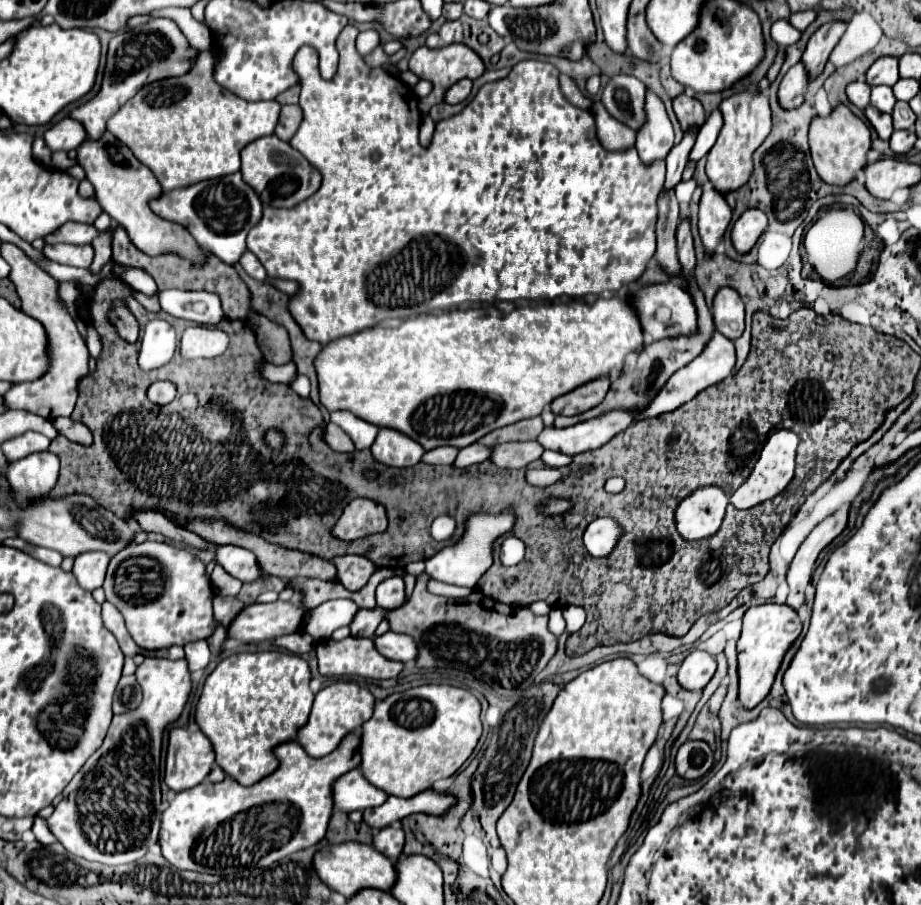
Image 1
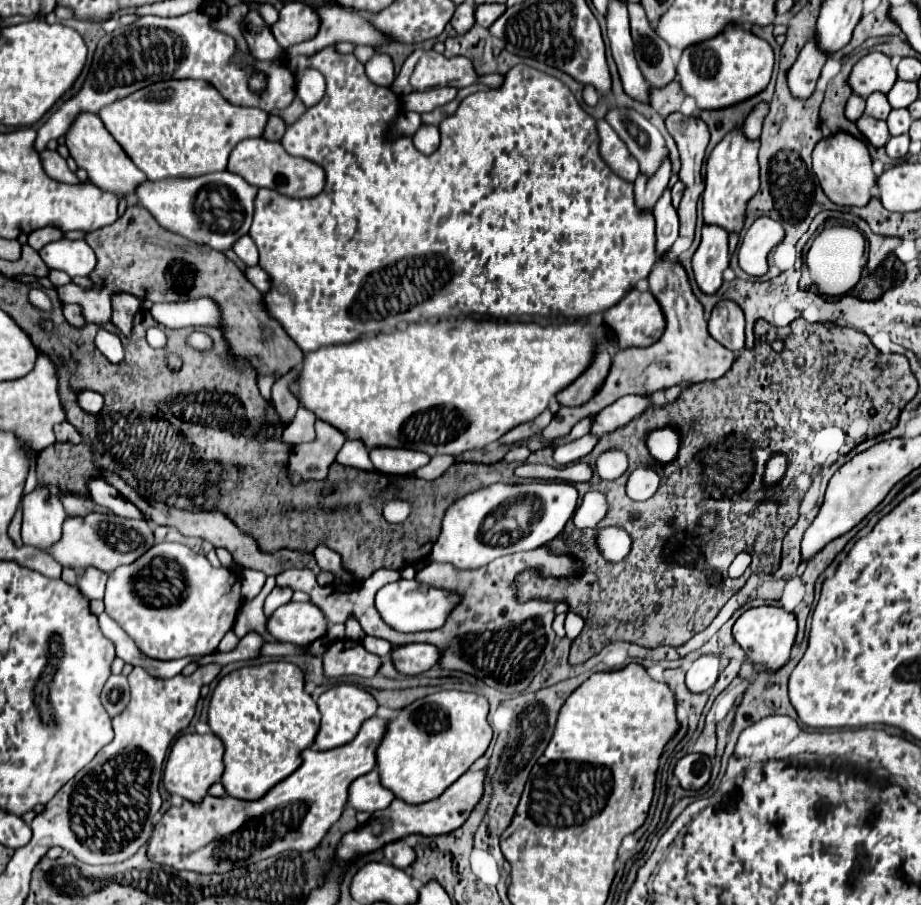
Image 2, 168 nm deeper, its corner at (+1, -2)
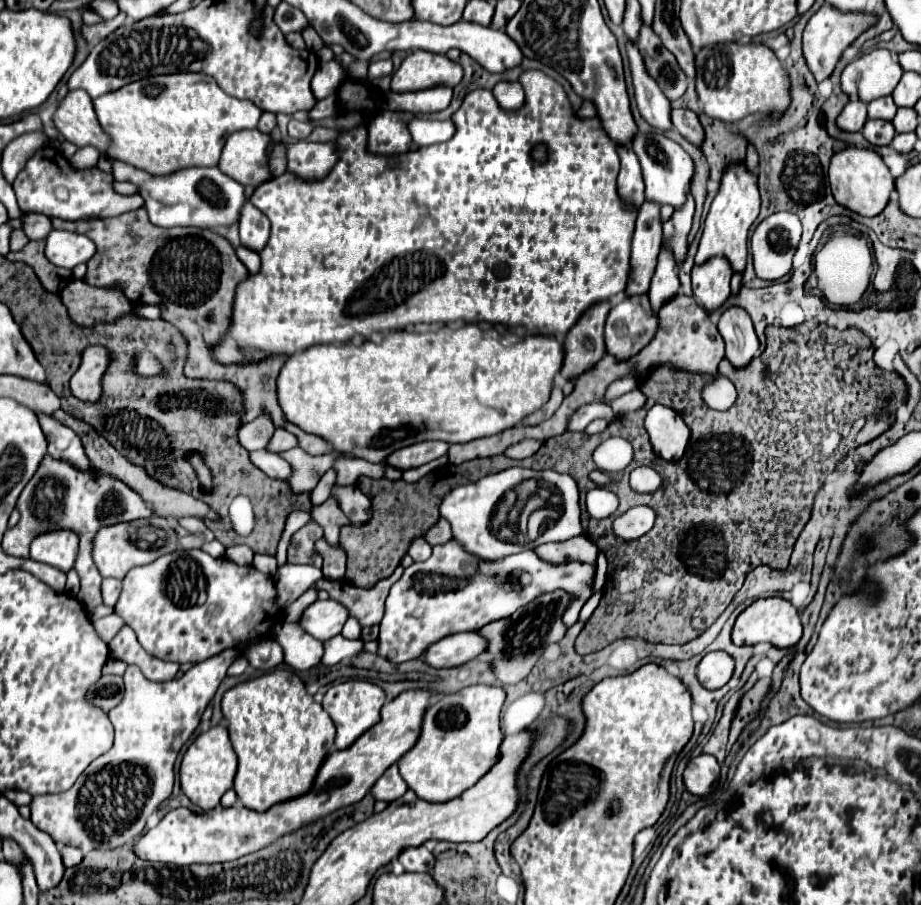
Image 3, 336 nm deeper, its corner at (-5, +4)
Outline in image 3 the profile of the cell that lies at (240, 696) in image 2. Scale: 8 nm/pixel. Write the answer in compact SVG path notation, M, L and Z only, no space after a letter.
M273 669L257 679L231 687L221 701L223 717L229 723L229 737L239 757L235 793L245 807L265 811L267 807L303 795L333 749L335 725L305 689L301 677L289 669Z

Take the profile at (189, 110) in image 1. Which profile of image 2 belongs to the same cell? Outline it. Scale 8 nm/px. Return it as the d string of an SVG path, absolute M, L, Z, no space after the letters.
M181 79L181 81L151 83L149 87L143 87L141 91L135 91L133 95L127 95L111 103L109 107L101 109L99 117L103 125L107 127L107 131L115 137L115 141L129 155L129 159L147 175L147 179L159 181L167 177L199 177L205 173L225 171L231 149L243 139L261 137L269 115L257 107L231 105L207 81Z

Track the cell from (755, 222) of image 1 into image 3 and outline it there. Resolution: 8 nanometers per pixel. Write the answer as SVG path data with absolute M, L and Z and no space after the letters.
M779 211L779 213L769 215L767 219L763 219L757 225L757 229L753 231L751 241L749 241L751 253L753 253L753 267L755 267L757 277L765 279L765 281L777 281L783 275L787 275L791 269L791 257L793 257L793 251L795 251L799 239L801 239L801 223L799 223L797 215L791 215L787 211Z

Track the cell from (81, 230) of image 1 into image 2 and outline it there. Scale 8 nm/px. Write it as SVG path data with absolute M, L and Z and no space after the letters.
M41 227L41 229L35 229L33 233L29 233L27 243L35 251L39 251L43 245L47 245L49 241L55 241L55 239L61 239L61 231L57 227Z

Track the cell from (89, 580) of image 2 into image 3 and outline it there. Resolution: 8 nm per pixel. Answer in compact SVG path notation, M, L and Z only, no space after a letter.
M113 577L103 579L103 583L101 583L101 595L103 595L103 603L105 605L113 607L115 599L119 597L119 591L121 591L121 581L119 579L113 579Z

